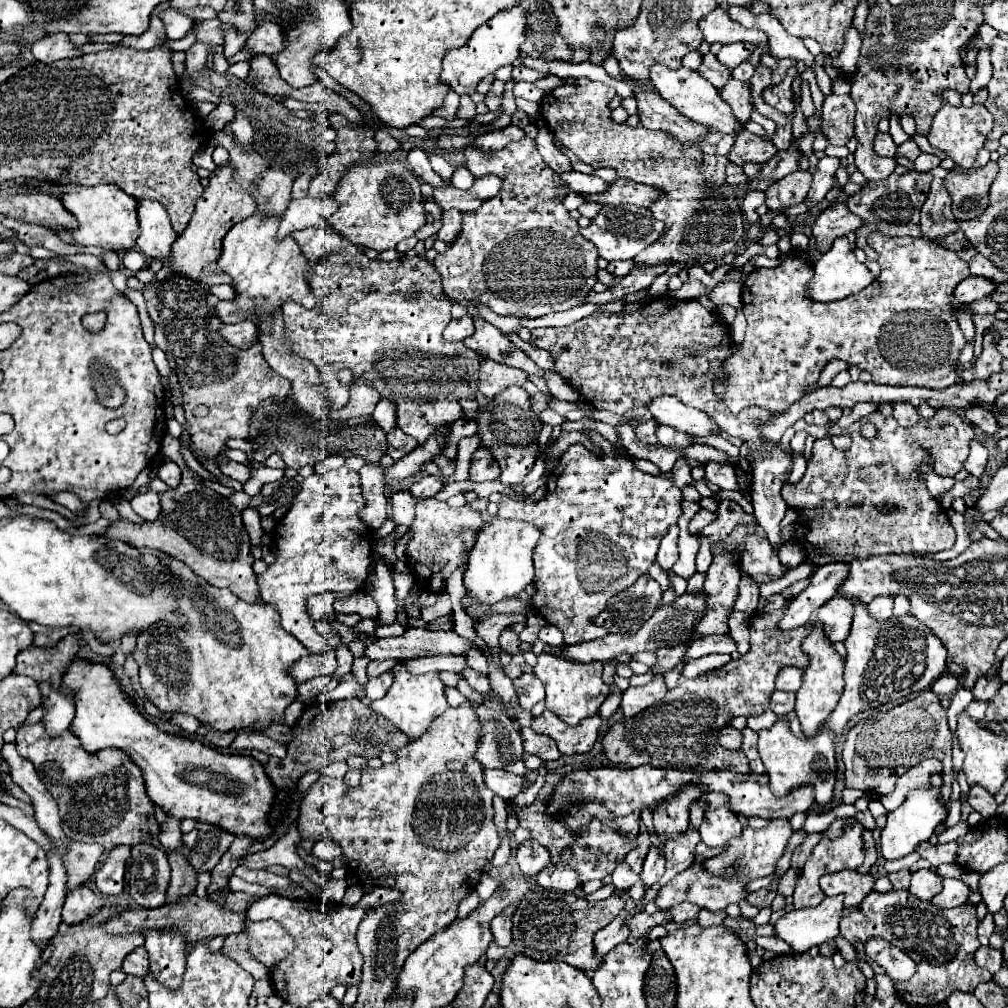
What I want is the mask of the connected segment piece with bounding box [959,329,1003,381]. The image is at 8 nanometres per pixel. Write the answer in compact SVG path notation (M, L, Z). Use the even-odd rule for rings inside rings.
M987 329L987 331L985 331L985 347L983 347L983 353L981 353L981 357L973 363L971 369L961 371L959 377L961 377L963 381L975 381L975 379L985 381L985 379L991 377L991 373L1001 371L1001 361L1003 361L1003 357L1001 357L1001 353L995 349L995 343L997 343L999 339L1001 339L1001 337L999 337L999 333L995 333L995 329Z

